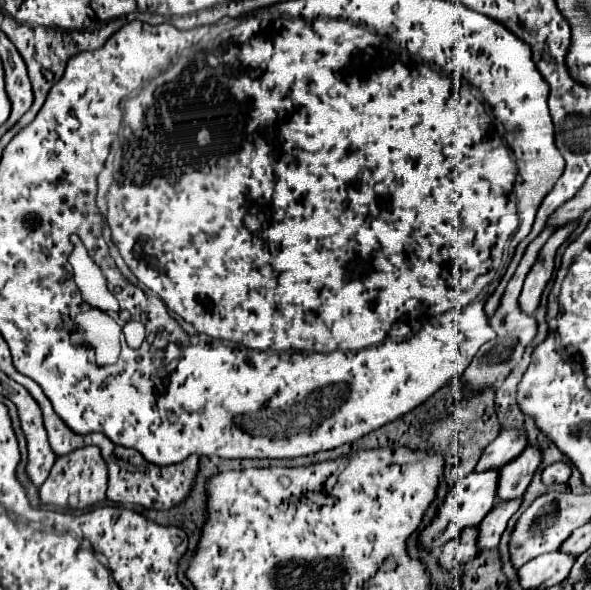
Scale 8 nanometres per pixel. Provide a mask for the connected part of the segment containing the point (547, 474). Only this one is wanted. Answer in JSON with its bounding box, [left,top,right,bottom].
[541,461,571,485]

